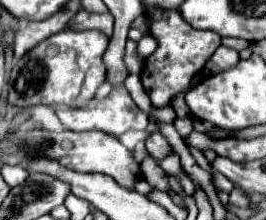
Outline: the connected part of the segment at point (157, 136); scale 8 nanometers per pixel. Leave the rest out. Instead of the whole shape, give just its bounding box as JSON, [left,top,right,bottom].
[146,132,172,160]

